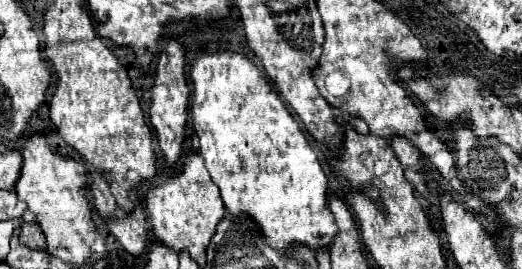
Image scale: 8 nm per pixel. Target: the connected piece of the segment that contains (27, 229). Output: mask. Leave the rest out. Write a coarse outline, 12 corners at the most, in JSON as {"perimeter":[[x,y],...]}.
{"perimeter":[[22,223],[18,239],[24,247],[46,251],[36,223]]}

